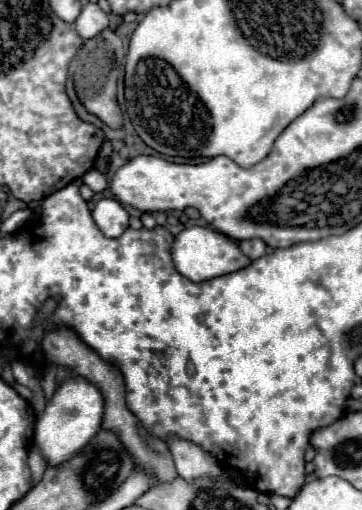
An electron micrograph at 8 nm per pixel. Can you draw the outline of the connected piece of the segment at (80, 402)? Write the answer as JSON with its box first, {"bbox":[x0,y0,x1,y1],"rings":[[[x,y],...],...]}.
{"bbox":[34,377,104,465],"rings":[[[82,377],[68,379],[56,389],[52,401],[46,405],[44,413],[36,419],[34,445],[42,451],[50,465],[62,463],[62,459],[70,459],[70,455],[76,455],[100,431],[102,413],[104,403],[100,391]]]}

